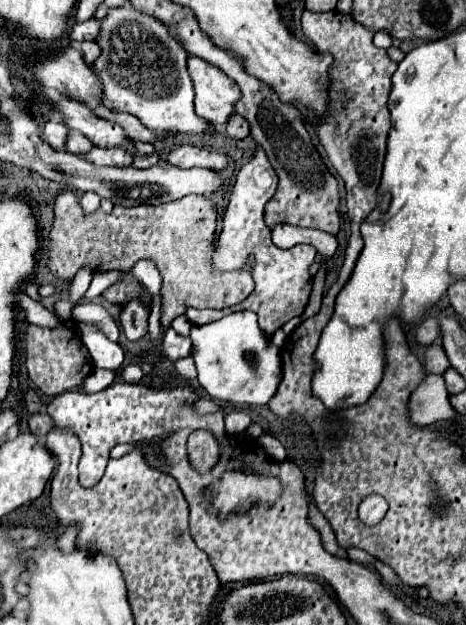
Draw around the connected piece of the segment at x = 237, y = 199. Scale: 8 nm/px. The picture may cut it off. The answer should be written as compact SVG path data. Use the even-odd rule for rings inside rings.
M257 147L253 159L243 165L239 171L233 191L229 195L229 205L223 217L223 231L217 241L217 251L213 257L215 269L251 269L255 279L253 293L241 301L239 305L227 307L227 309L187 309L187 319L193 325L207 325L213 323L229 313L235 311L253 311L259 317L259 327L265 333L265 337L273 337L273 333L283 327L289 319L295 315L301 315L305 311L305 305L309 301L309 293L313 289L313 277L309 275L309 267L315 261L317 249L312 245L296 245L293 249L279 249L271 241L271 231L263 221L263 211L267 201L275 195L277 189L277 175L267 161L267 155L261 147ZM253 255L253 261L247 265L247 257Z

